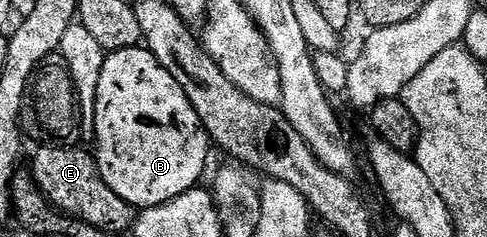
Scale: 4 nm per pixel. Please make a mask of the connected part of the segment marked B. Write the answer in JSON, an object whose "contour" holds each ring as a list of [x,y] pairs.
{"contour":[[[145,47],[115,49],[107,52],[105,59],[106,62],[103,65],[103,70],[100,71],[99,86],[96,87],[92,118],[94,137],[98,140],[98,146],[92,149],[92,154],[97,161],[97,173],[104,183],[107,184],[108,188],[111,188],[121,199],[126,200],[135,210],[151,209],[157,205],[174,201],[177,197],[184,195],[189,189],[195,188],[201,182],[198,180],[206,173],[206,160],[210,157],[210,149],[212,150],[211,139],[206,133],[206,129],[203,127],[197,111],[192,107],[190,97],[184,91],[184,87],[180,87],[180,83],[176,83],[176,79],[172,79],[172,75],[168,75],[168,71],[164,71],[164,67],[160,67],[160,63],[149,49]]]}

